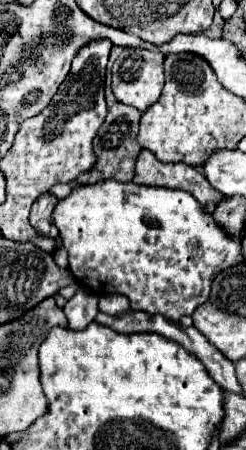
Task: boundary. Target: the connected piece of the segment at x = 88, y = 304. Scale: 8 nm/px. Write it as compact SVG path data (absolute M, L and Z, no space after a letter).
M79 288L77 294L65 304L63 312L69 320L71 330L85 330L93 322L95 314L99 312L97 294L93 294L91 290Z

